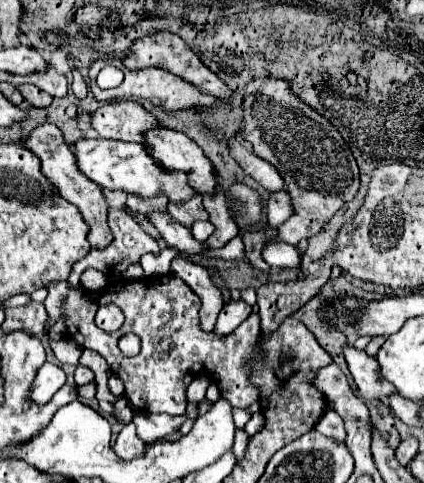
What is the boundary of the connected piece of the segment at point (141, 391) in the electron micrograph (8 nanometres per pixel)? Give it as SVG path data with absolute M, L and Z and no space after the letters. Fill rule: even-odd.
M174 273L142 279L142 281L116 281L108 285L100 297L100 305L114 303L124 313L124 325L116 333L102 331L94 323L98 303L82 289L68 289L68 283L54 283L48 287L48 297L44 301L46 311L50 311L50 325L56 323L60 315L68 317L68 335L84 349L94 349L100 353L110 369L124 381L124 395L128 401L148 413L168 413L182 415L186 411L186 387L190 379L198 373L212 375L212 381L222 389L222 397L240 409L248 409L258 401L258 389L248 381L246 361L252 357L252 347L260 335L260 317L250 315L240 329L218 335L204 333L198 321L200 297ZM58 303L64 303L58 307ZM124 333L136 333L142 341L142 351L136 357L124 357L118 349L118 339Z

